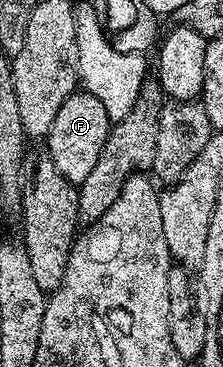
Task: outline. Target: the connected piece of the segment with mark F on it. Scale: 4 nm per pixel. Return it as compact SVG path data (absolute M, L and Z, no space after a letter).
M76 90L61 102L61 110L57 110L57 118L53 118L53 126L45 138L46 155L71 184L81 185L93 174L93 166L97 166L97 158L101 158L112 123L109 114L105 114L105 106L101 106L101 101L93 98L93 94Z

